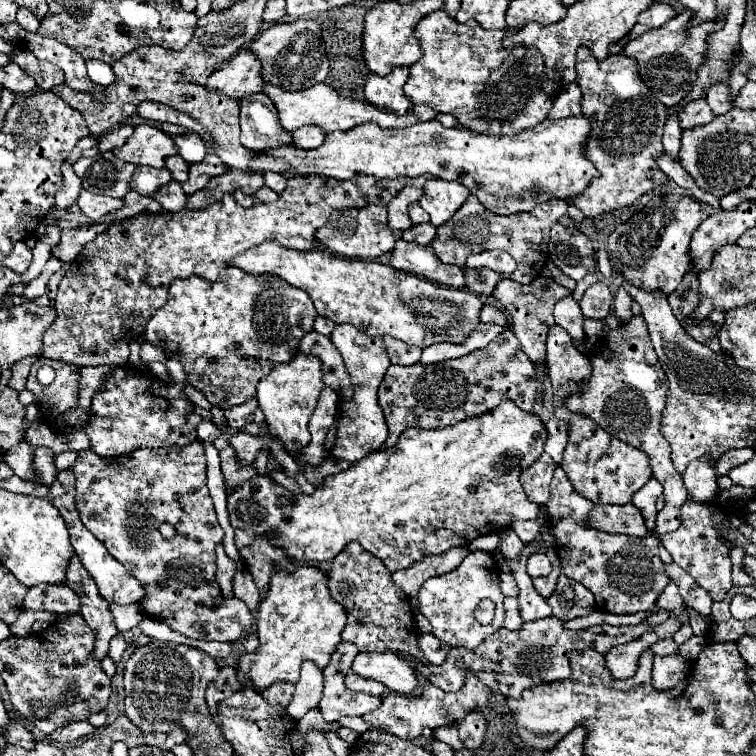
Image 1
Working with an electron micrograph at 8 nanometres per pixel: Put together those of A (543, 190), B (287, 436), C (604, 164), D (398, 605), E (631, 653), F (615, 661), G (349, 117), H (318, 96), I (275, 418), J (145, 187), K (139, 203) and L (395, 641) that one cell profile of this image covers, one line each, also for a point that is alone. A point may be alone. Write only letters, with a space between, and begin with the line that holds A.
A
B I
C
D L
E F
G H
J
K

